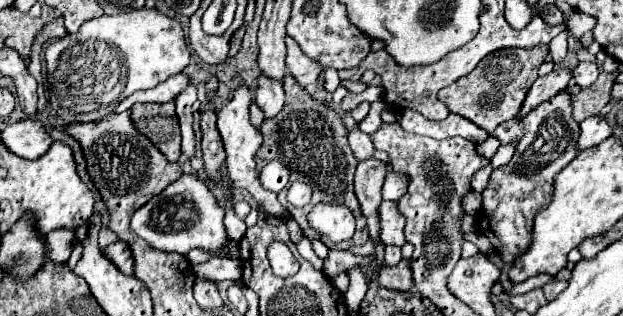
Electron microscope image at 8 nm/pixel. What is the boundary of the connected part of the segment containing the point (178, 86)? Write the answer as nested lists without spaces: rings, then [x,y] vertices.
[[[177,74],[177,76],[165,80],[163,84],[155,86],[151,90],[141,90],[141,92],[131,94],[129,98],[125,98],[117,106],[117,112],[125,112],[135,102],[169,102],[169,100],[175,100],[175,96],[179,96],[179,92],[183,92],[183,88],[187,88],[189,82],[191,82],[191,78],[187,74]]]

